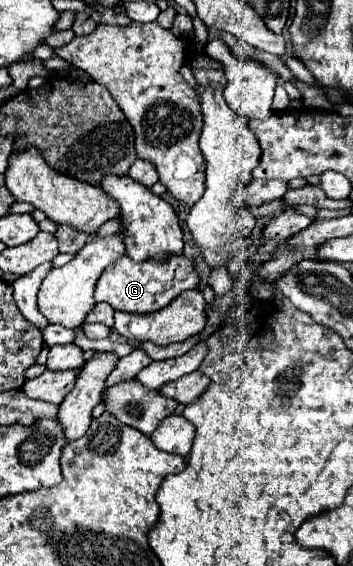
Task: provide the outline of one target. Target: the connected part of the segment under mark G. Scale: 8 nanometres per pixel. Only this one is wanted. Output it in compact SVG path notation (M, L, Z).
M124 256L124 260L118 260L114 268L108 268L100 276L94 296L96 302L108 302L114 310L148 314L168 306L180 292L196 286L198 286L198 274L192 262L186 260L184 256L174 256L174 260L166 264L166 268L162 268L162 264L138 264L128 256Z

